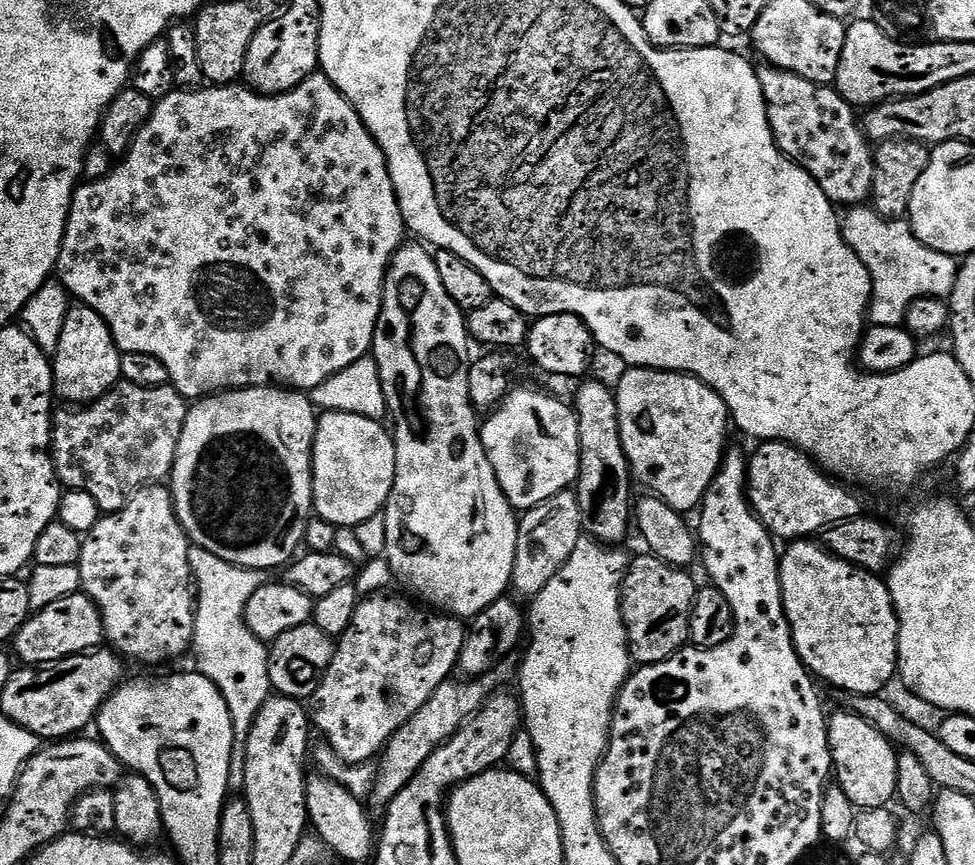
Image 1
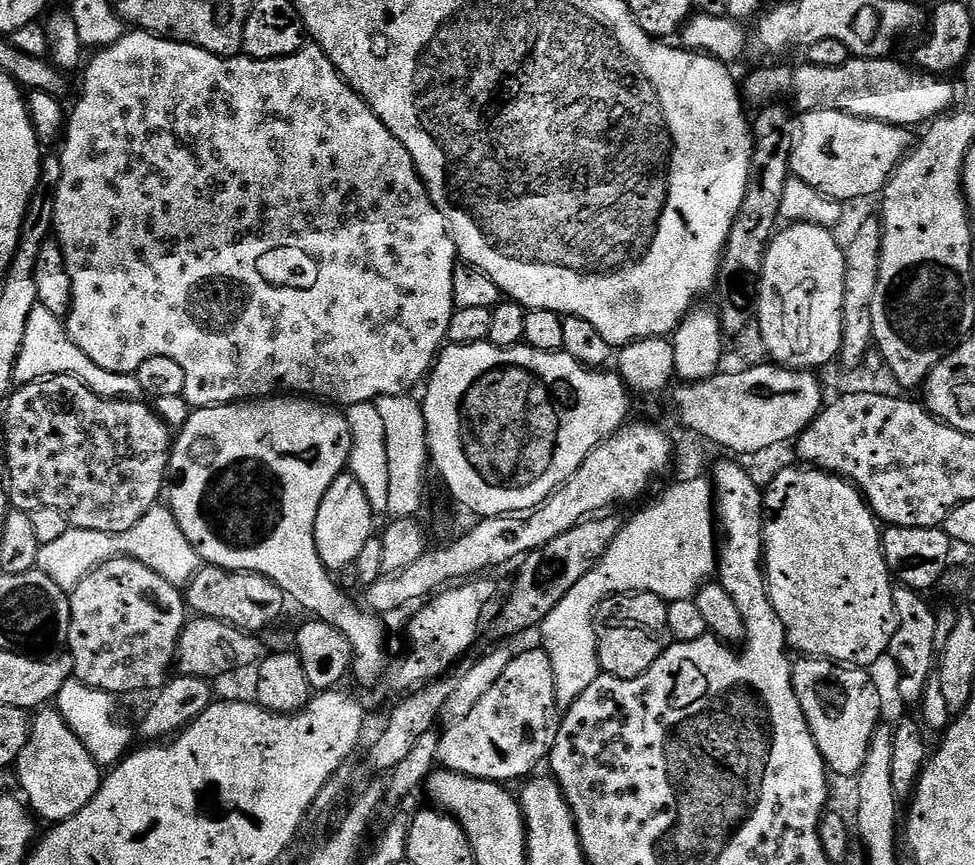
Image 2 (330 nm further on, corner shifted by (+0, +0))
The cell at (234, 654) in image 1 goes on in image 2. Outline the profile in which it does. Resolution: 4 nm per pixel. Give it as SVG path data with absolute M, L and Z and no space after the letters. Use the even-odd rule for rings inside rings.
M157 502L147 514L138 518L138 522L134 522L134 526L130 526L130 530L122 530L122 534L69 527L62 538L40 545L36 568L50 577L59 588L71 590L82 582L82 578L86 578L86 574L118 556L142 562L142 566L154 570L154 574L162 574L166 582L177 586L188 585L202 566L200 555L194 546L190 546L190 538L182 534L182 526L178 526L178 518L174 518L171 508L167 503Z

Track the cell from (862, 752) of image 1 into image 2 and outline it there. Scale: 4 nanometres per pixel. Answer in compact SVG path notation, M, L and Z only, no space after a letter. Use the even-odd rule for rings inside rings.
M800 658L792 665L792 681L798 702L804 711L808 729L812 732L814 742L822 754L829 773L855 778L862 770L862 762L866 762L866 754L870 750L870 738L876 728L881 727L880 692L876 684L867 676L860 666L845 666L834 660L819 658Z

